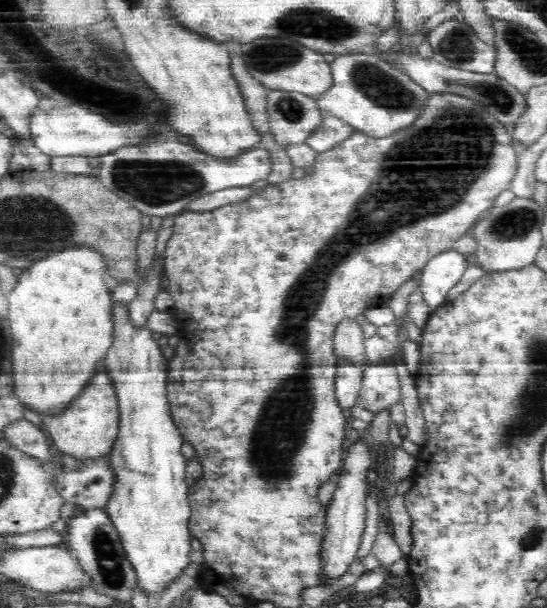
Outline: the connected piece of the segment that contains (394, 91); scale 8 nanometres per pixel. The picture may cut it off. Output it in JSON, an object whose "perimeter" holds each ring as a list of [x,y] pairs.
{"perimeter":[[[366,51],[336,55],[331,62],[331,73],[335,87],[317,100],[320,109],[323,113],[341,117],[357,131],[376,138],[388,137],[415,125],[432,95],[405,72]]]}

